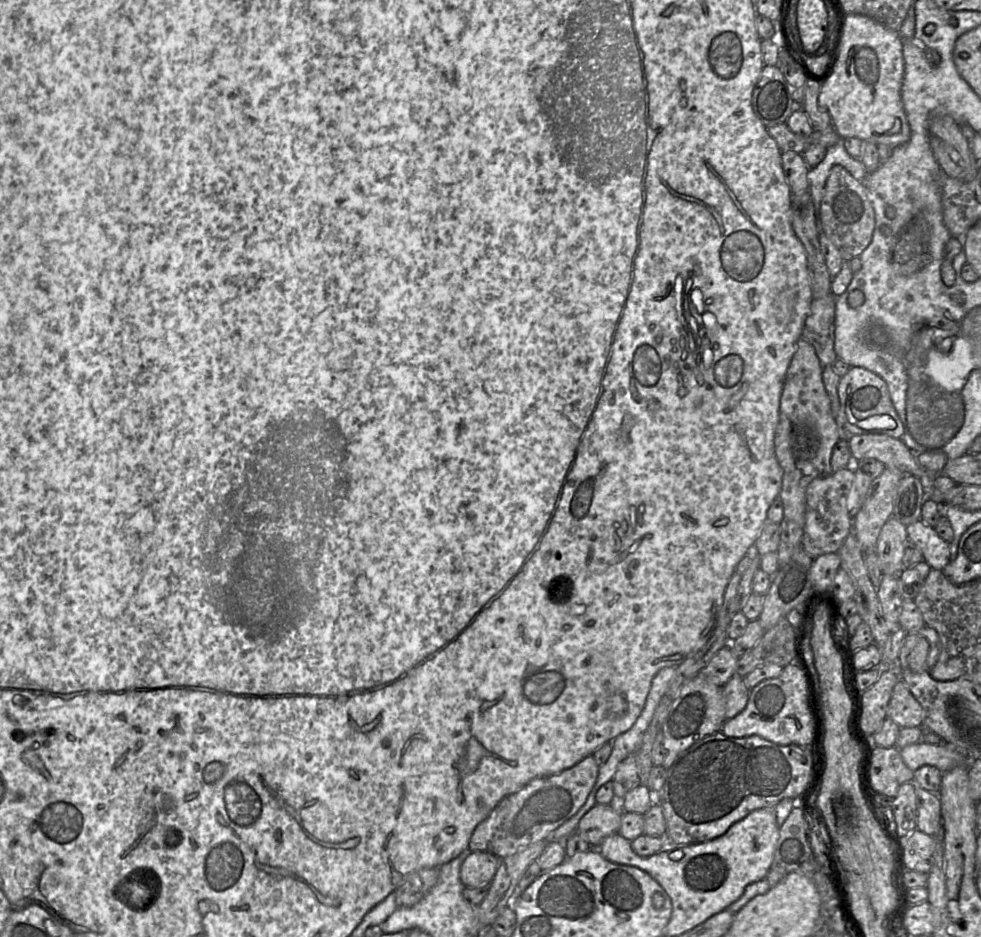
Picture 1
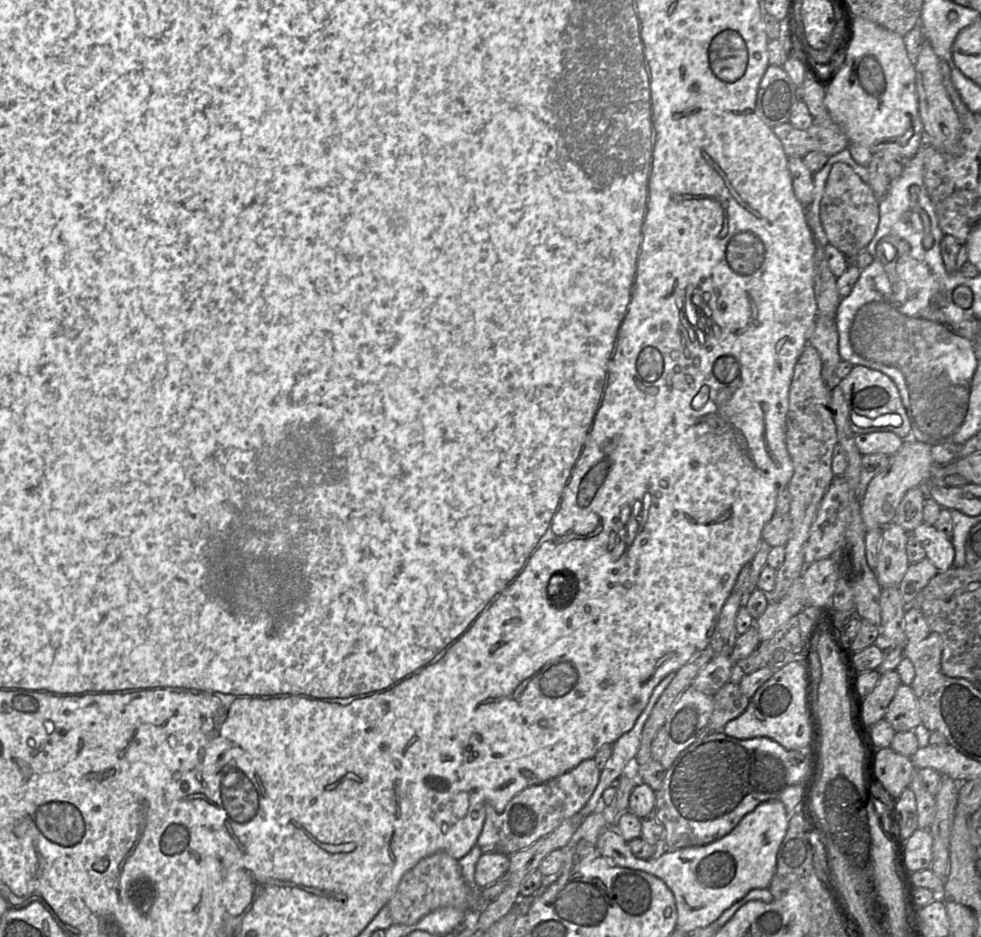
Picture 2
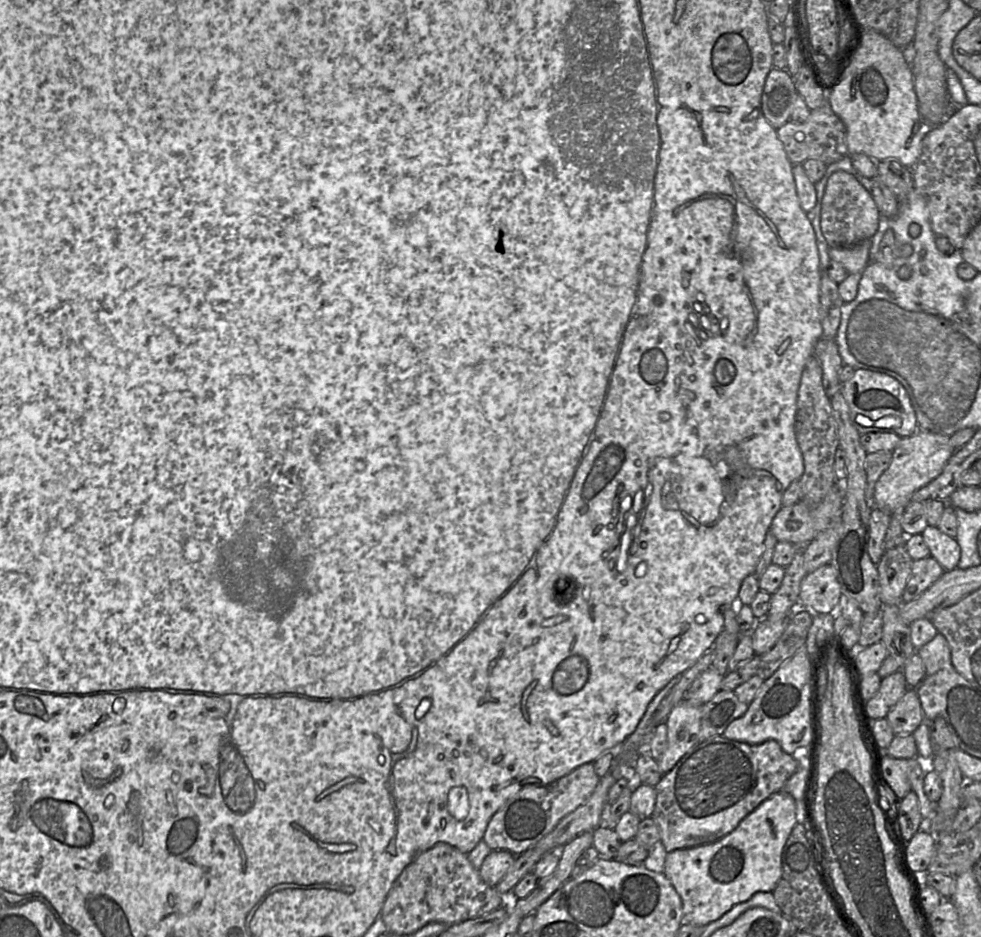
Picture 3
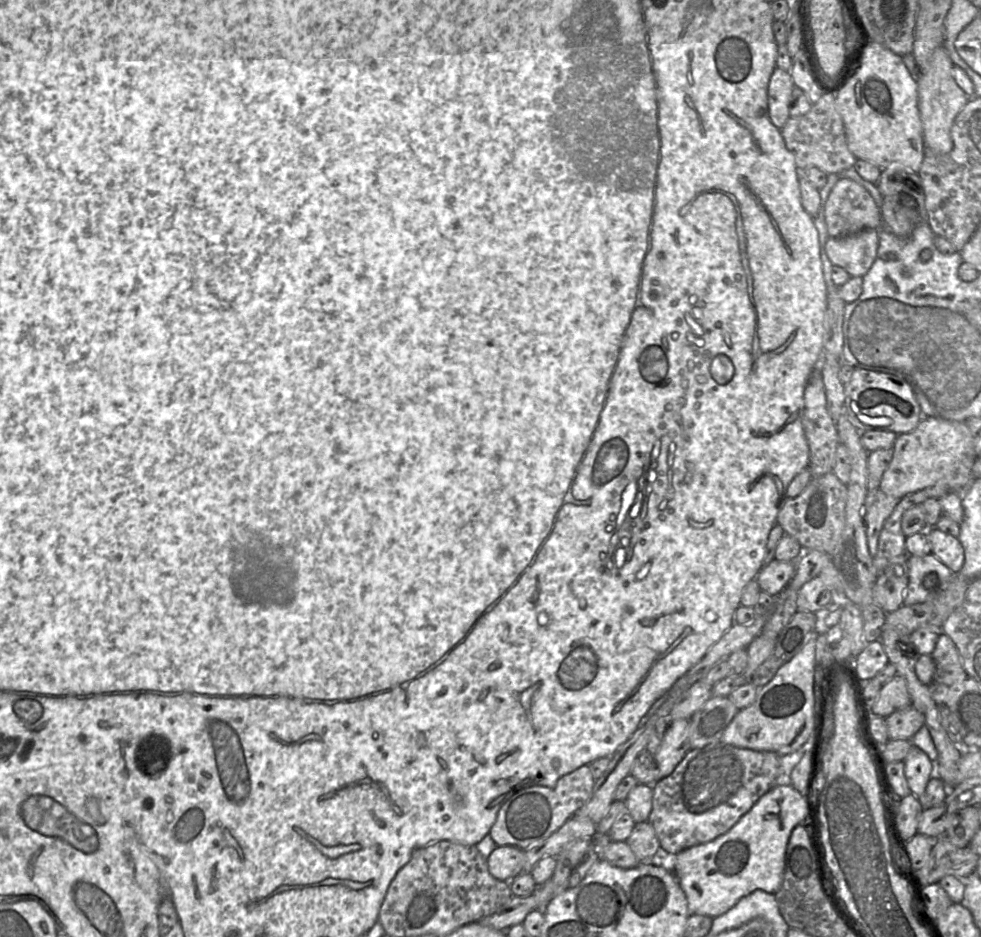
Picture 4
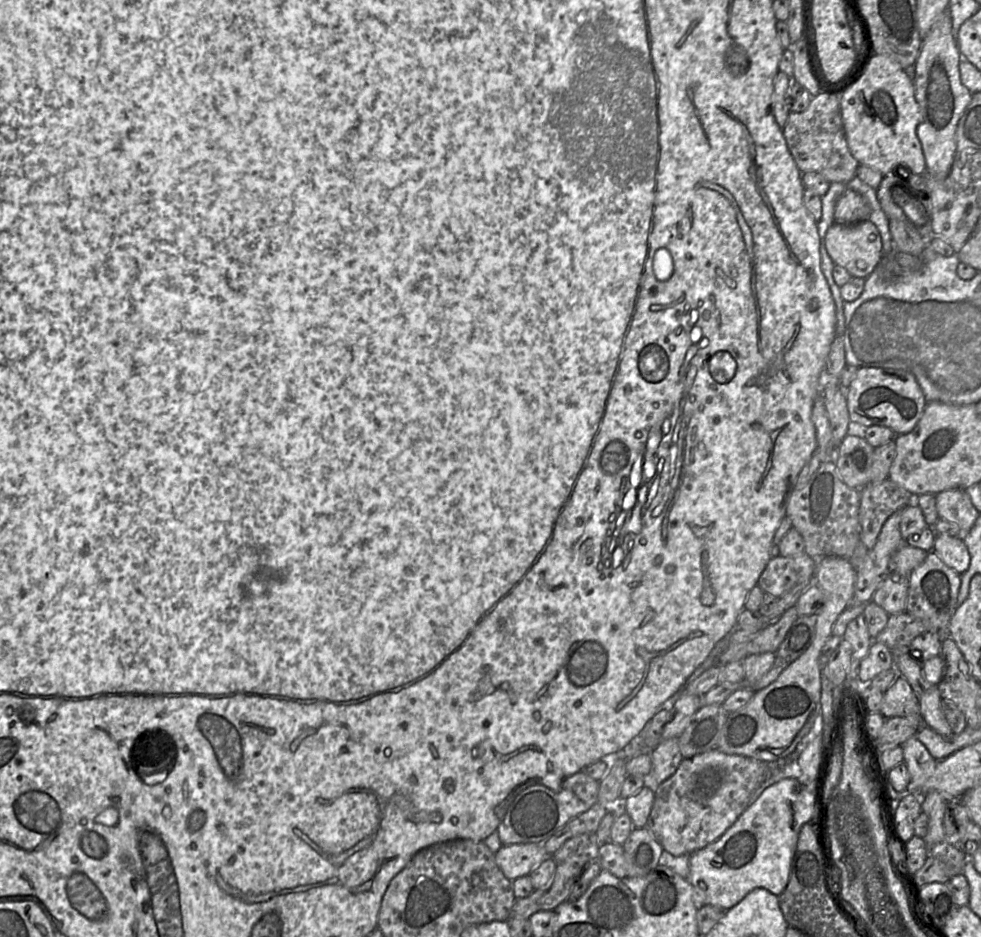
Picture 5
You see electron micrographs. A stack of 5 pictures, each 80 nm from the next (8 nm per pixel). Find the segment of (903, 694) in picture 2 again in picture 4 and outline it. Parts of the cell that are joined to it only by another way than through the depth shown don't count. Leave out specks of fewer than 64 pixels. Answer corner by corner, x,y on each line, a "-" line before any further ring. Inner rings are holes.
913,705
897,710
885,719
889,740
911,740
925,724
924,715

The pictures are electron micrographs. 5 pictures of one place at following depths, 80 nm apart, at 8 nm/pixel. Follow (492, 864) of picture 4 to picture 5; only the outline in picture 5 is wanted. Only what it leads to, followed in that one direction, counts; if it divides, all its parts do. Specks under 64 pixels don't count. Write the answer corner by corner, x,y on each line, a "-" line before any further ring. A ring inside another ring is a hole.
518,843
503,845
495,853
496,864
506,878
511,881
522,876
528,876
535,867
548,858
553,858
553,856
548,855
543,847
543,843

